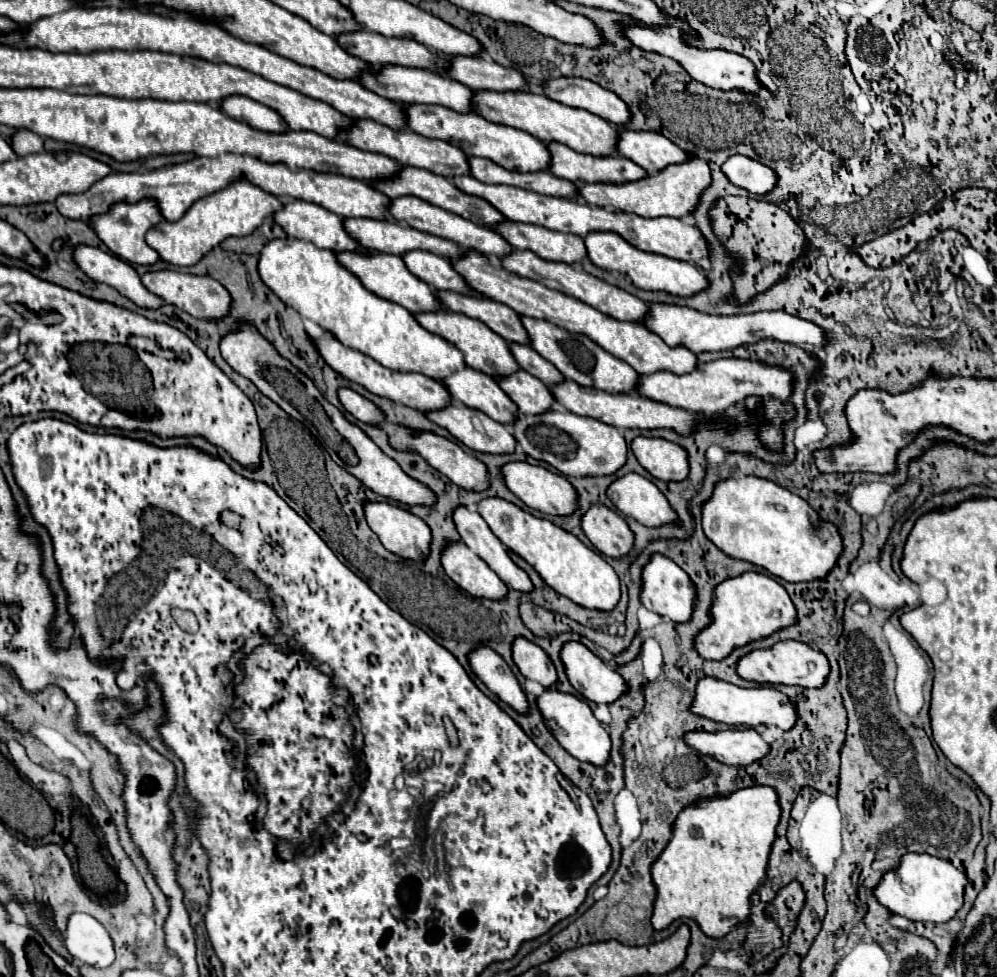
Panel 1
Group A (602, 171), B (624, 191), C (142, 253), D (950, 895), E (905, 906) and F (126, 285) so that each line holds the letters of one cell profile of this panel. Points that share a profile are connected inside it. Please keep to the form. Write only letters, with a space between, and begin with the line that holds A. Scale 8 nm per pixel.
A
B
C
D E
F

